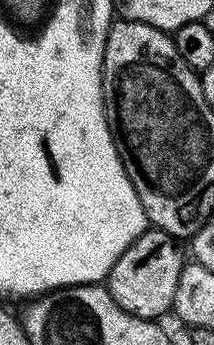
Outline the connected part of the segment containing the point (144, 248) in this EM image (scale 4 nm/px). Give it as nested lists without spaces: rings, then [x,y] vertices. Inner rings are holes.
[[[159,229],[145,230],[114,261],[110,269],[106,286],[110,297],[134,317],[153,321],[163,320],[163,315],[174,308],[174,293],[178,293],[178,277],[186,266],[186,251],[170,233]],[[185,255],[185,259],[184,259]]]

